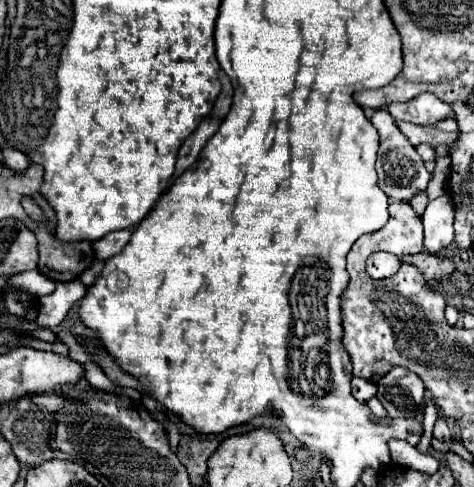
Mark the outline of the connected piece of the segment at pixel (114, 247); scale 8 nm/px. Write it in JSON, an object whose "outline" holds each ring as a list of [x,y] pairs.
{"outline":[[[121,229],[121,231],[111,231],[105,237],[101,237],[99,241],[93,243],[95,249],[95,257],[97,259],[111,259],[113,255],[121,253],[121,249],[129,243],[131,239],[131,229]]]}

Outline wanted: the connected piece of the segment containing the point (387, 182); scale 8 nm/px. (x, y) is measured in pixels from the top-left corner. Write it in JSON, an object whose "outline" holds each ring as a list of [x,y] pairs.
{"outline":[[[379,109],[371,117],[371,121],[381,135],[381,145],[379,145],[379,153],[377,153],[377,175],[379,175],[381,191],[393,201],[409,201],[417,193],[423,193],[427,189],[431,175],[425,171],[423,161],[417,155],[415,147],[405,139],[405,135],[401,133],[401,129],[393,121],[393,117],[387,113],[387,109]]]}

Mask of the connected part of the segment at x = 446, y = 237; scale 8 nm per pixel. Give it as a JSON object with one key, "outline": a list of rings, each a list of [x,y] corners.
{"outline":[[[449,195],[429,201],[421,221],[425,227],[425,249],[439,253],[453,243],[453,201]]]}

